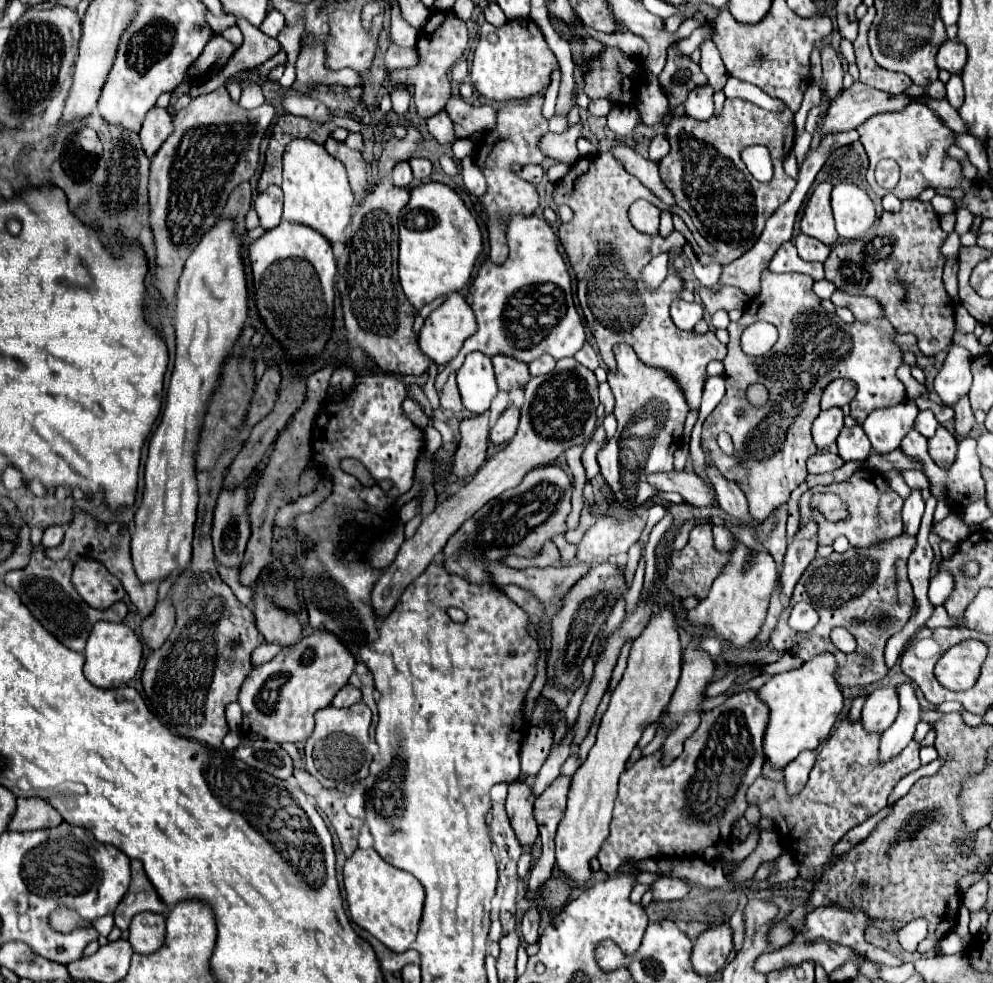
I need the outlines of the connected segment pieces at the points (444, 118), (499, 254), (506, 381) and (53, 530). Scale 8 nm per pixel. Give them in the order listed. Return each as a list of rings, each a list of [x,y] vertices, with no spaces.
[[[439,111],[437,115],[427,119],[427,131],[441,143],[441,145],[451,145],[457,137],[453,135],[453,121],[445,111]]]
[[[543,93],[537,97],[529,97],[525,103],[507,103],[497,113],[497,127],[483,135],[483,139],[475,145],[473,159],[477,161],[479,169],[487,179],[487,193],[479,199],[485,205],[485,215],[489,217],[489,243],[491,251],[489,257],[493,263],[503,263],[507,259],[507,243],[505,243],[505,223],[499,221],[501,217],[509,215],[533,215],[539,205],[539,195],[535,187],[513,173],[513,163],[527,165],[527,163],[543,163],[545,155],[541,153],[539,139],[547,133],[547,121],[541,117],[541,103]]]
[[[495,355],[493,367],[495,367],[495,379],[499,385],[499,391],[503,391],[503,393],[509,393],[515,387],[523,389],[531,379],[525,363],[505,357],[505,355]]]
[[[59,525],[47,527],[41,545],[43,545],[45,549],[49,549],[49,547],[57,547],[57,545],[61,543],[61,539],[63,539],[63,533],[65,533],[65,531],[63,531],[63,527],[59,527]]]

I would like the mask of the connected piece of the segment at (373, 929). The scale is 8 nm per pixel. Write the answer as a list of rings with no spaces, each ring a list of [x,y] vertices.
[[[357,849],[343,867],[347,905],[351,919],[377,937],[385,947],[395,953],[403,953],[411,949],[425,901],[423,885],[407,871],[401,871],[379,857],[375,849]]]

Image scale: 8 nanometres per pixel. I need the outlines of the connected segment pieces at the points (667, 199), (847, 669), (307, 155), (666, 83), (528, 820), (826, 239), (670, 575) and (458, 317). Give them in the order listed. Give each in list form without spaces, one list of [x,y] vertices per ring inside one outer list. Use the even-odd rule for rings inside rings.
[[[617,145],[617,147],[613,147],[611,153],[615,155],[617,161],[621,161],[623,167],[627,167],[627,173],[637,177],[647,189],[651,189],[651,193],[655,193],[655,197],[659,197],[665,205],[675,205],[673,193],[667,187],[663,187],[663,181],[657,171],[657,163],[641,157],[627,145]]]
[[[899,535],[897,539],[889,541],[887,549],[883,549],[883,545],[873,545],[869,549],[851,547],[847,553],[831,553],[827,559],[817,557],[807,567],[803,577],[799,579],[799,585],[795,587],[791,601],[793,603],[797,603],[797,601],[811,603],[815,607],[815,611],[819,613],[819,623],[807,633],[793,631],[788,625],[791,610],[788,607],[782,611],[779,625],[771,635],[771,645],[777,651],[793,653],[803,661],[809,661],[811,657],[815,657],[819,653],[827,653],[827,651],[833,653],[837,659],[835,681],[843,687],[869,685],[869,683],[881,681],[887,675],[887,667],[883,663],[885,643],[893,633],[901,631],[901,627],[905,625],[905,621],[897,617],[899,603],[897,603],[897,585],[895,585],[895,561],[899,555],[911,555],[913,547],[915,547],[915,537]],[[875,557],[881,559],[881,561],[877,561],[879,567],[875,567]],[[877,575],[881,575],[879,583],[875,581]],[[851,617],[859,619],[859,625],[851,627]],[[835,627],[845,627],[851,631],[851,635],[857,641],[857,649],[853,653],[847,655],[847,653],[841,653],[839,649],[835,649],[835,645],[829,639],[829,633]],[[865,659],[873,661],[871,669],[863,667]]]
[[[295,139],[289,143],[283,157],[283,185],[285,209],[283,219],[307,225],[319,233],[331,245],[347,241],[347,227],[351,221],[353,193],[347,181],[347,173],[341,161],[333,159],[323,145],[309,139]]]
[[[669,47],[667,65],[659,73],[659,85],[667,93],[671,105],[669,115],[675,115],[683,105],[683,101],[687,99],[687,93],[703,83],[707,83],[707,77],[703,75],[701,67],[693,63],[689,57],[679,57],[679,53],[675,53],[675,49]]]
[[[517,779],[517,781],[509,783],[507,815],[509,815],[509,821],[515,829],[517,839],[525,847],[531,847],[535,843],[535,839],[539,837],[537,821],[533,817],[533,803],[535,803],[535,797],[533,797],[531,785],[527,781]]]
[[[819,183],[809,197],[801,219],[801,233],[815,237],[829,247],[837,241],[835,221],[831,215],[831,189],[831,183]]]
[[[708,522],[696,525],[689,534],[689,543],[681,551],[673,551],[671,557],[667,559],[667,571],[665,571],[665,587],[669,589],[671,595],[679,599],[687,597],[697,597],[705,599],[715,577],[723,573],[723,565],[727,565],[729,553],[719,553],[713,545],[712,523]]]
[[[451,293],[451,297],[439,309],[431,311],[431,315],[425,319],[421,333],[419,333],[419,347],[437,365],[445,365],[459,353],[465,339],[469,339],[475,331],[477,331],[475,315],[471,307],[465,303],[465,297],[461,293]]]

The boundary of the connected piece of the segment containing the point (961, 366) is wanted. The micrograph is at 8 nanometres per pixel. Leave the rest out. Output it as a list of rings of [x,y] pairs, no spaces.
[[[951,345],[949,355],[935,377],[935,391],[943,405],[953,407],[971,389],[971,353],[965,347]]]

